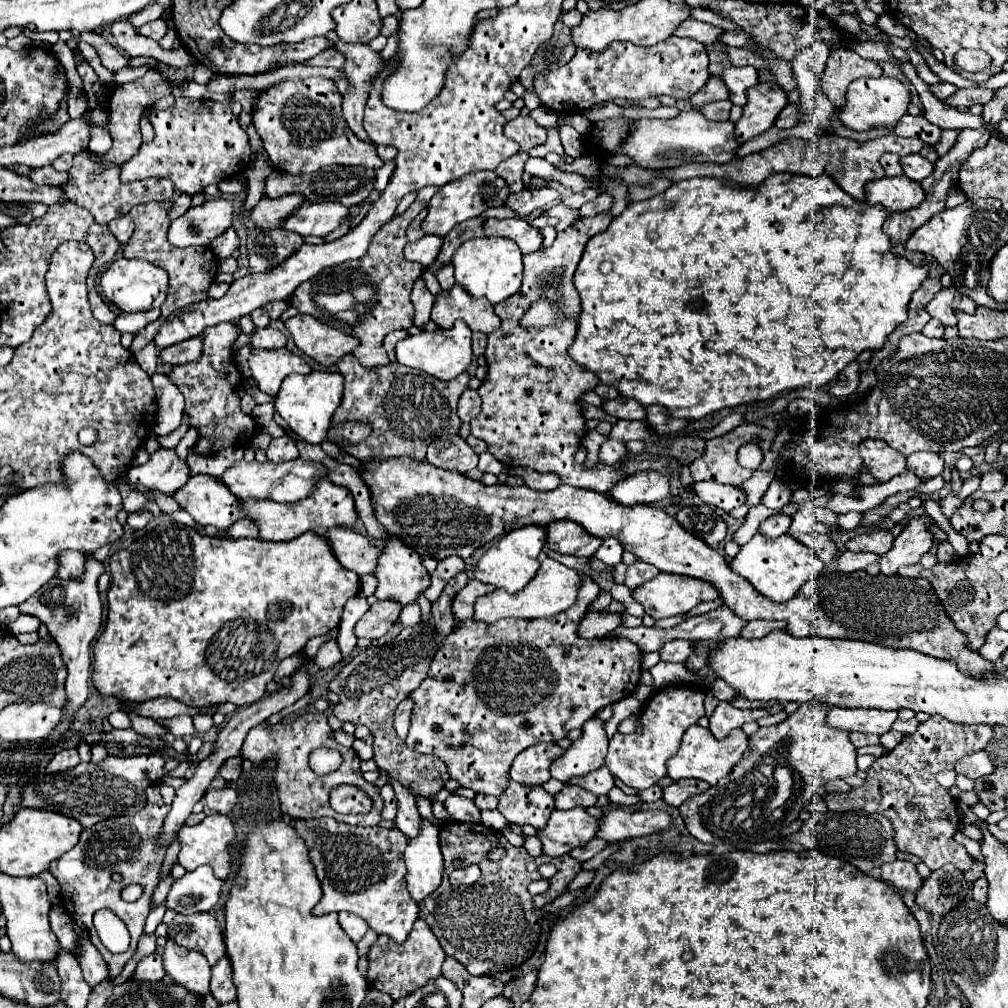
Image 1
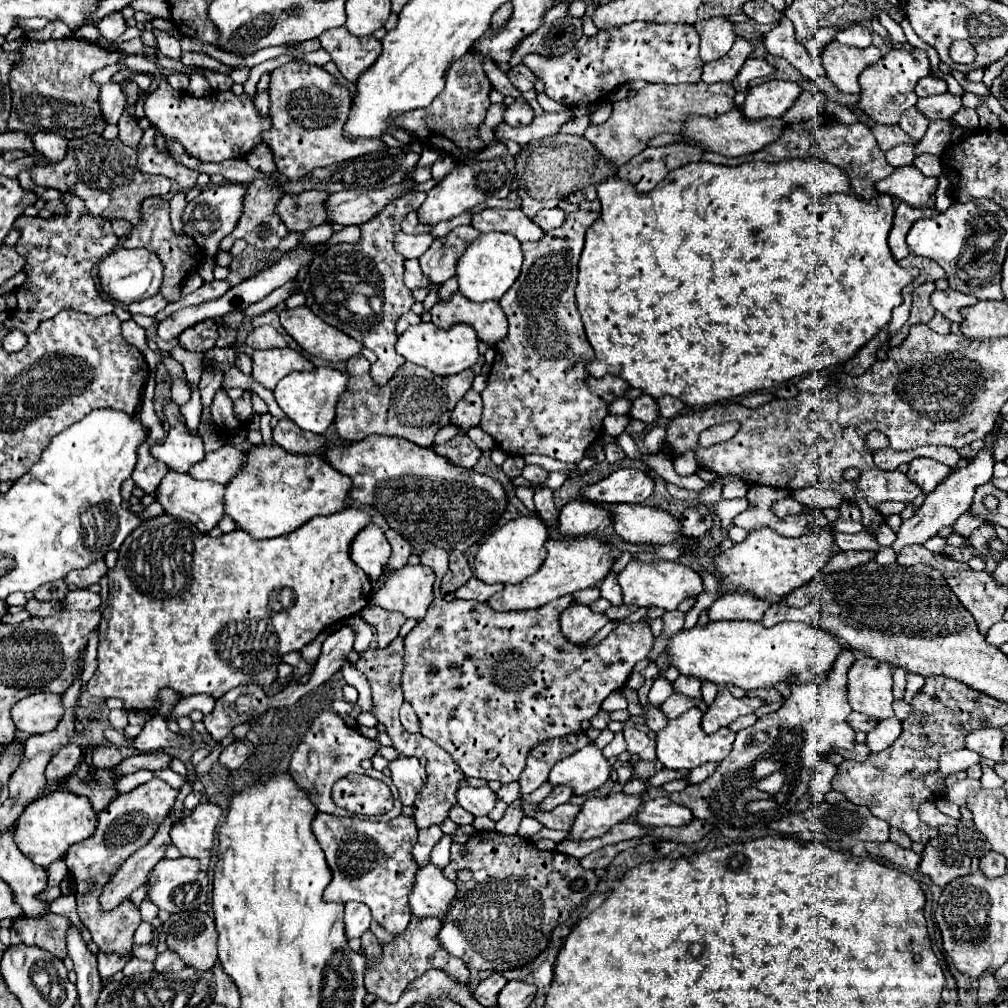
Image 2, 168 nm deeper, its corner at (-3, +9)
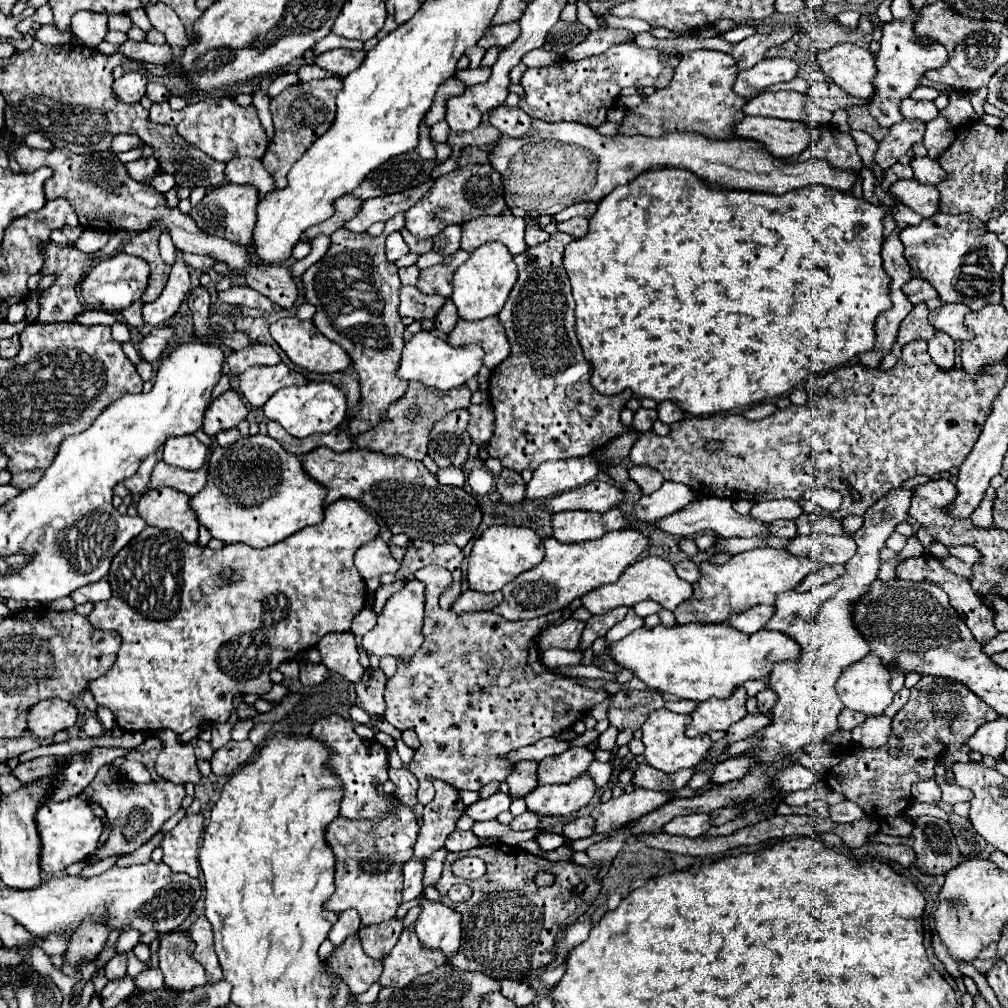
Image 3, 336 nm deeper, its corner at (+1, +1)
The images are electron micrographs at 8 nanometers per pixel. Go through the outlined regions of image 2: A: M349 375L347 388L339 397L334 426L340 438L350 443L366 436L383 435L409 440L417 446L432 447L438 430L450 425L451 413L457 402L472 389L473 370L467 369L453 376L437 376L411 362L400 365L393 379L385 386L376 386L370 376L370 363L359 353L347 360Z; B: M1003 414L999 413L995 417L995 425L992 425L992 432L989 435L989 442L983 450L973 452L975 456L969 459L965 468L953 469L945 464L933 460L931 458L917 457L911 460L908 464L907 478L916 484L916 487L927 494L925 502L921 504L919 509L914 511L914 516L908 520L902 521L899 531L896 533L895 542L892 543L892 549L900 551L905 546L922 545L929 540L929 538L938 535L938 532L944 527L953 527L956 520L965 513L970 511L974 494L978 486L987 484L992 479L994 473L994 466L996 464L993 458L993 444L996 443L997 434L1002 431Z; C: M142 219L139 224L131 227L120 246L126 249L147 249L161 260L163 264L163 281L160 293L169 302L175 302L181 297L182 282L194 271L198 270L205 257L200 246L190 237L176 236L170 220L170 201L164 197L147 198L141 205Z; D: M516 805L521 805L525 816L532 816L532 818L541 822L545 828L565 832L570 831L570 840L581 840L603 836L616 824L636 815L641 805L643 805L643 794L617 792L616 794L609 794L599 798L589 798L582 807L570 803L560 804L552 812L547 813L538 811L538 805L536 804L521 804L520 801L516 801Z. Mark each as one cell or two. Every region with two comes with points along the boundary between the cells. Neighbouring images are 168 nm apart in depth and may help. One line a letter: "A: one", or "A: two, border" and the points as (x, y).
A: one
B: two, border (952, 470), (950, 474), (927, 494)
C: one
D: two, border (581, 807), (572, 823), (570, 831)

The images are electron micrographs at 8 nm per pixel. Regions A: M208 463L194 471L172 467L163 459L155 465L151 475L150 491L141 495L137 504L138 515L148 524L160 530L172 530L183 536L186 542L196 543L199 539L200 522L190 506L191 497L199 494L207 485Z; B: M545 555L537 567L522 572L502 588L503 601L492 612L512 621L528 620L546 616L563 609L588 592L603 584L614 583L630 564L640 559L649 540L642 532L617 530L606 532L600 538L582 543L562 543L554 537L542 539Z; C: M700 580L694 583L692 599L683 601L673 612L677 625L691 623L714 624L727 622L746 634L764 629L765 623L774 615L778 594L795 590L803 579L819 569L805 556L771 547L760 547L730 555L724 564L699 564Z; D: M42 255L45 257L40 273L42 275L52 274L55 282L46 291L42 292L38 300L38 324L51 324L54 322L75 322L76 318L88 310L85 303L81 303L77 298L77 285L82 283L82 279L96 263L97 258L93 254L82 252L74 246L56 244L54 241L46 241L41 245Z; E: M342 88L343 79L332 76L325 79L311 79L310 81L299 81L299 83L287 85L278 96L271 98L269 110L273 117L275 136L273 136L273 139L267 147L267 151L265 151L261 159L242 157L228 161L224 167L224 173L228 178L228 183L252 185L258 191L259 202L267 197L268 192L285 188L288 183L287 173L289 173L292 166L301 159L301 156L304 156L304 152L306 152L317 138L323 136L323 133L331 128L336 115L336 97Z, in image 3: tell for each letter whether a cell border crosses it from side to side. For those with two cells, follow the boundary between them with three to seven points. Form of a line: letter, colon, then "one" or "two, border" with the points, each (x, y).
A: two, border (150, 489), (159, 486), (169, 486), (182, 491), (190, 497)
B: one
C: two, border (773, 606), (758, 604), (743, 611), (732, 612), (726, 618), (726, 621)
D: one
E: two, border (261, 159), (262, 166), (274, 180), (276, 188)

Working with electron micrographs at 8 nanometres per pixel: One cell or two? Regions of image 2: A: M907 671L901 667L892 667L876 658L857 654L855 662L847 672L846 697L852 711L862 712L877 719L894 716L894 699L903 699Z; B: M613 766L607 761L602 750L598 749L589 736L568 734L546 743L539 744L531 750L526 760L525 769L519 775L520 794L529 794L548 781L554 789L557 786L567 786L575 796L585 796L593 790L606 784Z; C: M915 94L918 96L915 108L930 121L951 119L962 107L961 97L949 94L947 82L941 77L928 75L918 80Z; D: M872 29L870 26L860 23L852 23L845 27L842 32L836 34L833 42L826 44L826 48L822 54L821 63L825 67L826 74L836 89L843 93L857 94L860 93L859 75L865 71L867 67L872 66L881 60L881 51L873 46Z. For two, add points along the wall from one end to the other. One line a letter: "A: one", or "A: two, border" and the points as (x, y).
A: two, border (893, 668), (891, 670), (891, 693), (894, 698)
B: two, border (592, 743), (561, 759), (550, 770), (547, 776), (548, 780)
C: two, border (947, 90), (945, 93), (918, 98)
D: two, border (833, 39), (846, 45), (857, 45), (859, 47), (871, 45)

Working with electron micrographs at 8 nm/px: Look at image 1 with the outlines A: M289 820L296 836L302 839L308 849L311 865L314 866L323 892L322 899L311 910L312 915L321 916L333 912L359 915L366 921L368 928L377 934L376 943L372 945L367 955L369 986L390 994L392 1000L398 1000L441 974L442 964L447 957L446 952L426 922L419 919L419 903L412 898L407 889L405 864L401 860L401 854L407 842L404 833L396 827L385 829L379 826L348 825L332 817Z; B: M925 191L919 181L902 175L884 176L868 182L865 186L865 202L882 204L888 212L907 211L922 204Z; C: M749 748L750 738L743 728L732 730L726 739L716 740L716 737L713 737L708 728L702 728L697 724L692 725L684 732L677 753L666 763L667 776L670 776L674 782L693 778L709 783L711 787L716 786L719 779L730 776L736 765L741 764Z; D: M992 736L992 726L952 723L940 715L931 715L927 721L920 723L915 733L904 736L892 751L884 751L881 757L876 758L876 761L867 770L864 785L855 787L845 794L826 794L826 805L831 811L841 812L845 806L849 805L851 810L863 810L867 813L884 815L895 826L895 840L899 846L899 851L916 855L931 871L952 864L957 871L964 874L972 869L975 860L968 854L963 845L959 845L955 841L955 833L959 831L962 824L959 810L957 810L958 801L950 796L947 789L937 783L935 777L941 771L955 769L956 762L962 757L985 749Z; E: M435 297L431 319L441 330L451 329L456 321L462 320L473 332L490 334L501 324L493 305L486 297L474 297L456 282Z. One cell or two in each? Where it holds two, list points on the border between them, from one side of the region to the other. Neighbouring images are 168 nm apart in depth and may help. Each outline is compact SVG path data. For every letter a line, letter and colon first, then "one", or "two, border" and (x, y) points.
A: two, border (418, 917), (413, 923), (411, 931), (401, 942), (395, 942), (384, 934), (377, 936)
B: one
C: one
D: one
E: one

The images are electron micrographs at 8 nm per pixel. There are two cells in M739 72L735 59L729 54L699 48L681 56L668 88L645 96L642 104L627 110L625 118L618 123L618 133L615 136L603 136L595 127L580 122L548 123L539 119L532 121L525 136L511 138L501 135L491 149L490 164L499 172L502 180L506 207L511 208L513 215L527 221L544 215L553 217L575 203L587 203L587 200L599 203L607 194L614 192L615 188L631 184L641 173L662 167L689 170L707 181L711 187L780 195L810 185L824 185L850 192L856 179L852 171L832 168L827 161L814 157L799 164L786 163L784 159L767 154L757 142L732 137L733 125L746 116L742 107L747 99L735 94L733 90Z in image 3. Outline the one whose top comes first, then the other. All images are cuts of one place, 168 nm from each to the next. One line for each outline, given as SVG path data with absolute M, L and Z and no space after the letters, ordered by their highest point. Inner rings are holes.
M699 48L683 54L679 65L674 69L674 76L668 88L645 96L642 104L629 108L625 118L618 123L618 134L658 137L667 133L693 133L711 140L731 139L733 125L741 122L741 119L746 116L742 107L747 103L747 99L735 94L733 90L739 72L735 59L721 51Z
M532 121L527 135L511 138L501 135L491 149L490 164L499 172L506 207L513 215L529 220L558 214L572 204L593 200L599 203L619 186L631 184L641 173L662 167L684 168L707 181L711 187L754 190L785 194L810 185L824 185L850 192L856 175L832 168L821 158L809 158L799 164L774 158L751 140L711 140L700 134L667 133L658 137L645 135L603 136L595 127L580 122L548 123Z

